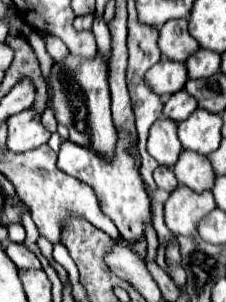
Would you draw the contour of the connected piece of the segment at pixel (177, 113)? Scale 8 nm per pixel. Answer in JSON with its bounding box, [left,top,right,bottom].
[163,89,197,123]

